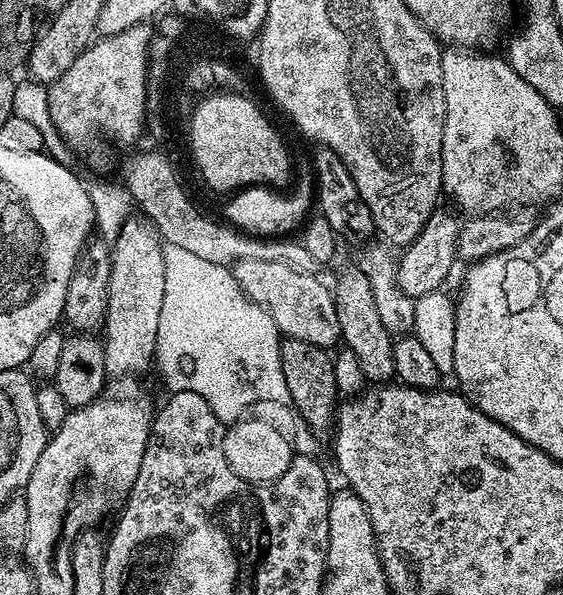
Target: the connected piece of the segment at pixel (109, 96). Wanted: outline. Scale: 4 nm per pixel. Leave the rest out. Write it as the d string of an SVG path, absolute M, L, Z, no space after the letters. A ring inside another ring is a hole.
M145 23L132 26L115 36L95 39L72 62L68 70L49 85L47 100L52 122L75 153L83 152L94 160L102 160L106 156L105 150L102 149L105 140L112 139L118 144L134 144L144 136L144 129L147 127L147 64L151 37L151 25Z

